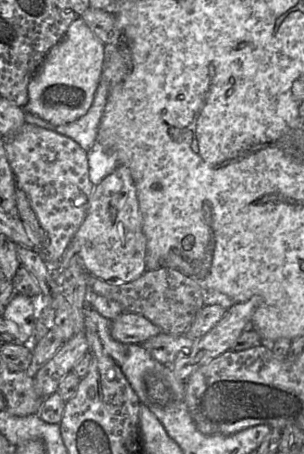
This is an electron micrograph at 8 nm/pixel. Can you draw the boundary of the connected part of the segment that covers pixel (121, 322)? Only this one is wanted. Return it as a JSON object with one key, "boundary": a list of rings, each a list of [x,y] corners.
{"boundary":[[[123,312],[111,324],[111,336],[124,344],[142,344],[161,329],[142,315]]]}

